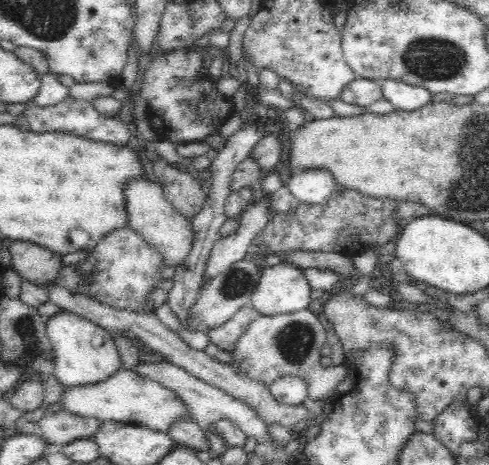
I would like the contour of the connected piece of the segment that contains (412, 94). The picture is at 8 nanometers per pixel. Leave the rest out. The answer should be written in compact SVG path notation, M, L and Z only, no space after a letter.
M381 79L378 83L384 100L388 100L394 110L413 111L431 102L431 92L424 87L394 79Z

